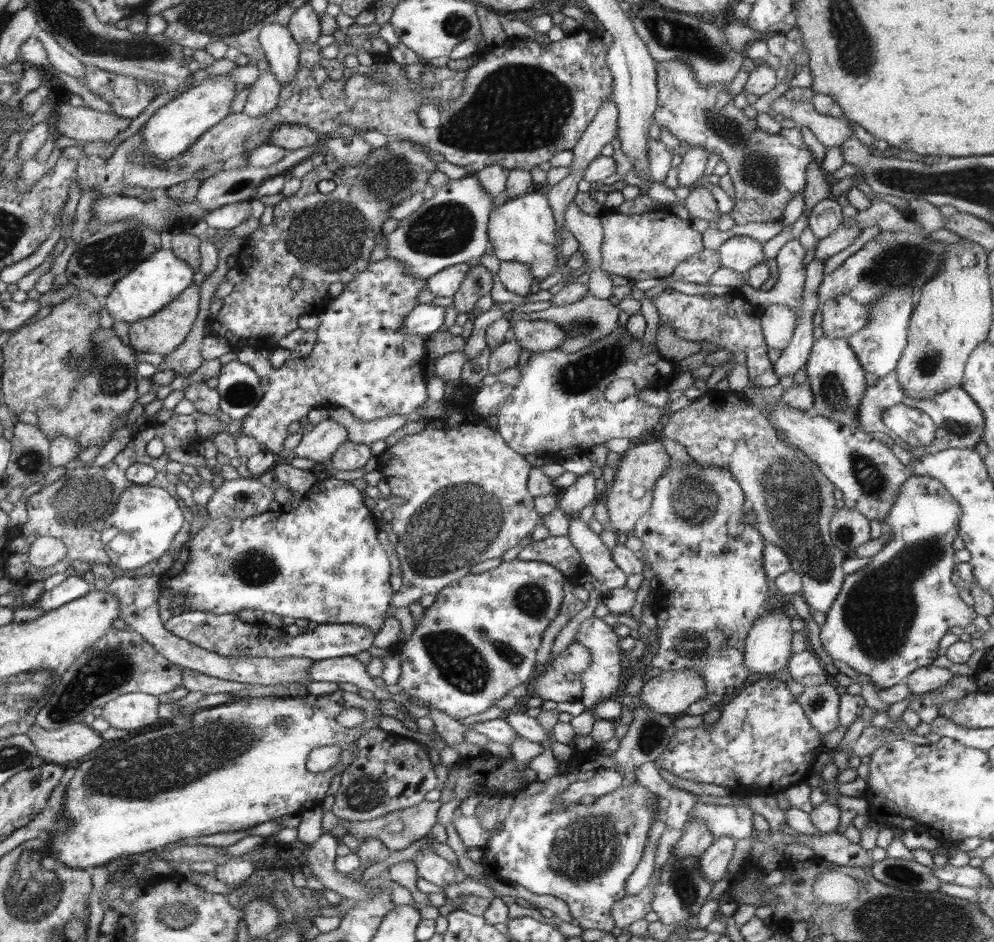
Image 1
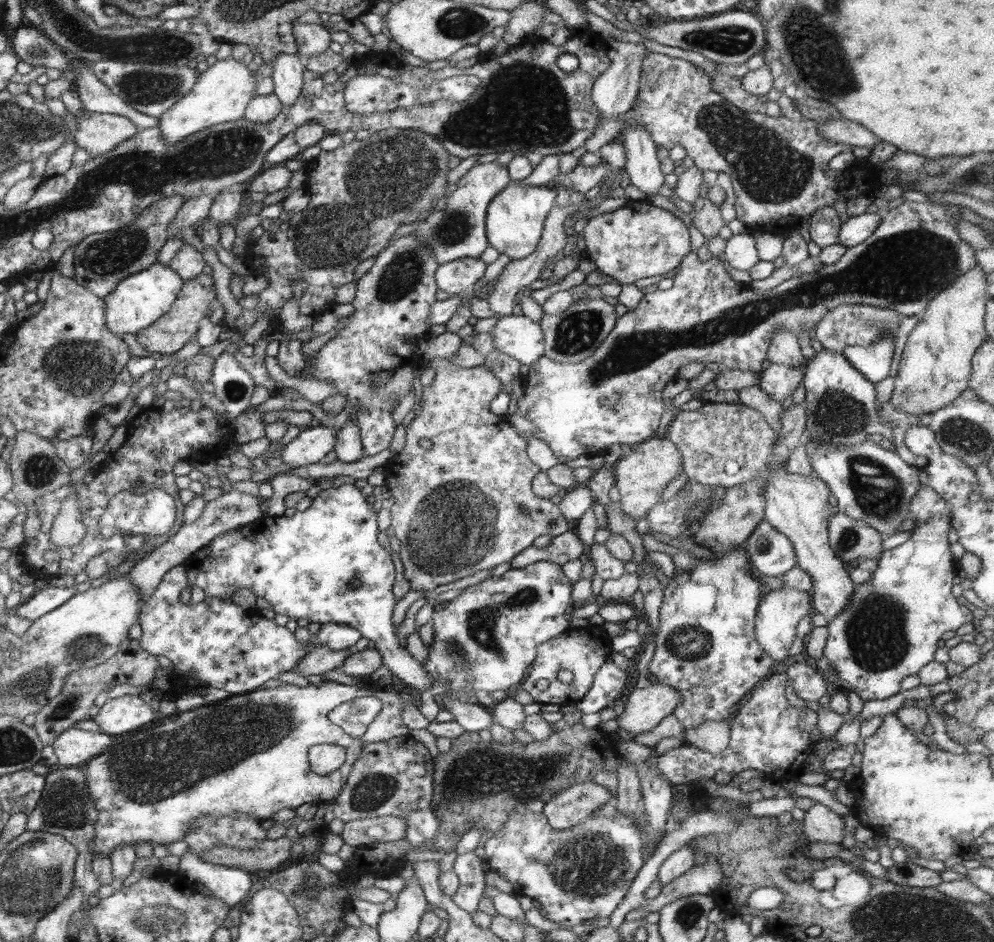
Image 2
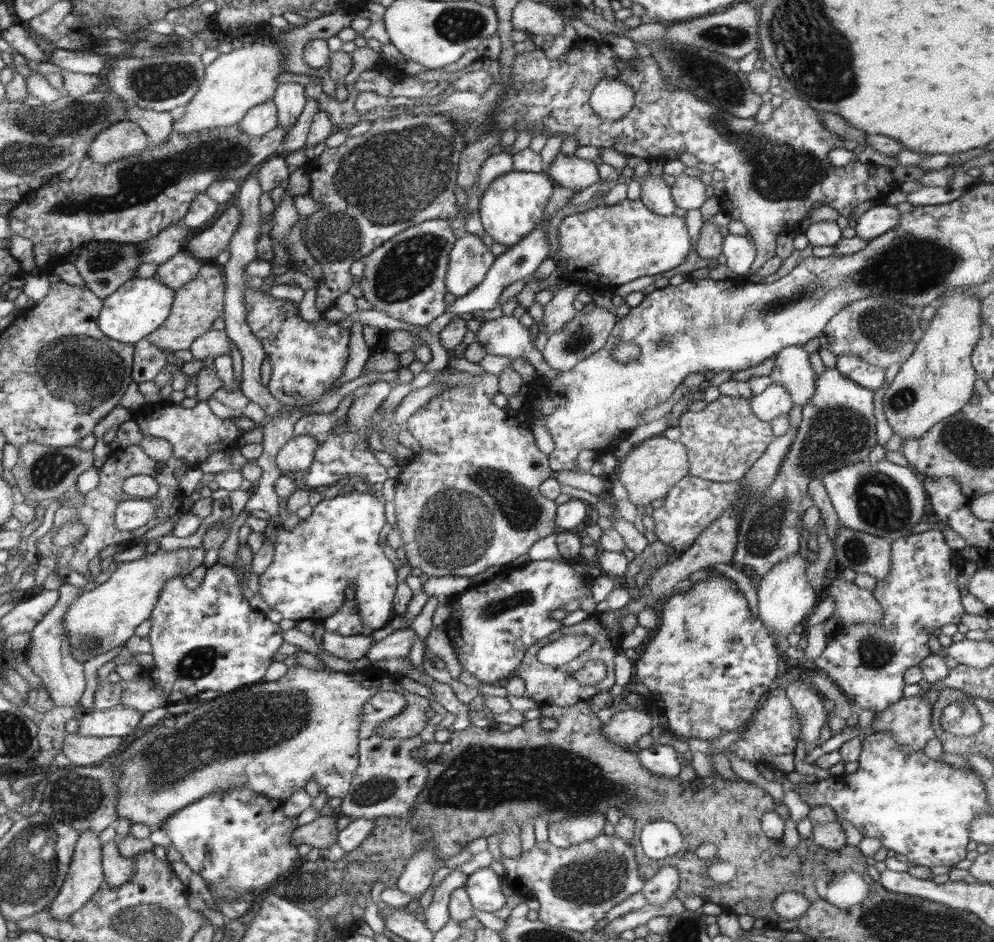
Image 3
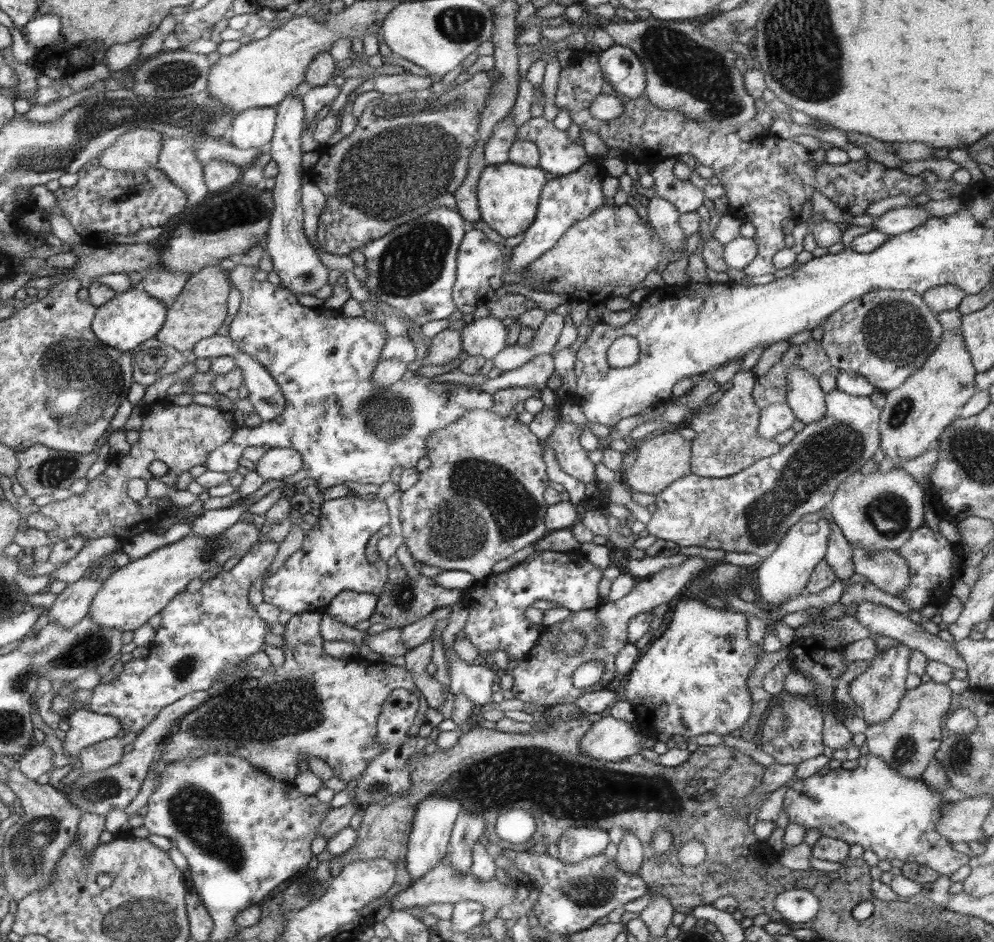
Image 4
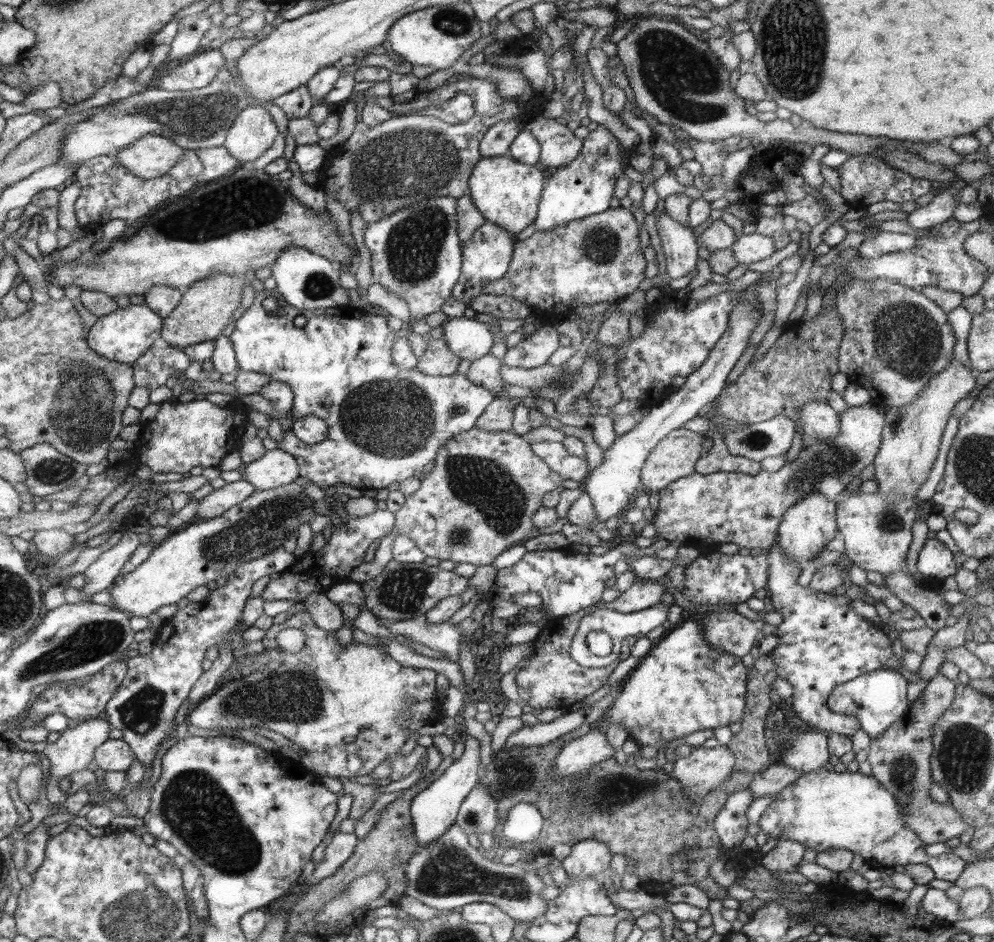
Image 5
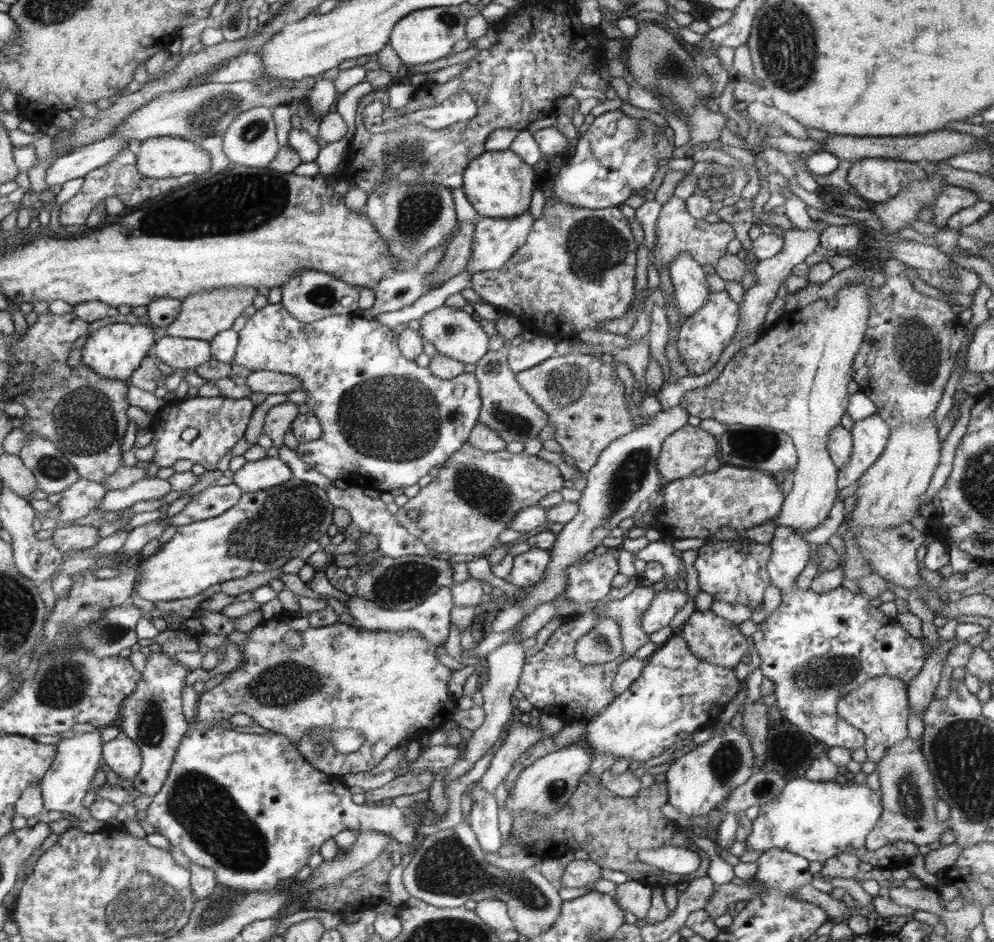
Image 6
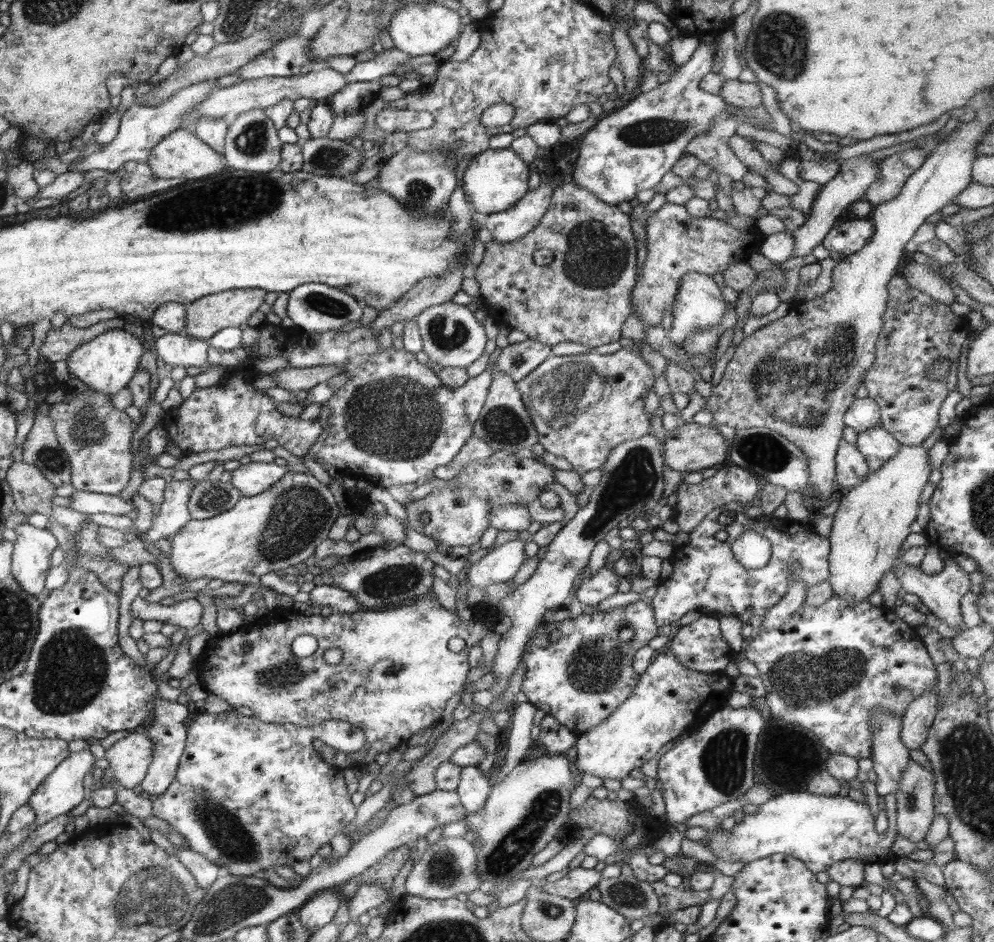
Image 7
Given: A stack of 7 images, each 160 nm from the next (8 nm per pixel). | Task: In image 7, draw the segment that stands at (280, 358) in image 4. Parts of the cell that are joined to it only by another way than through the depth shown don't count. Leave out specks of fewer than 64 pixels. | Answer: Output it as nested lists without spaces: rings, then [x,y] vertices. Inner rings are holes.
[[[266,322],[258,327],[262,331],[260,339],[258,340],[258,345],[256,345],[256,353],[244,349],[240,346],[228,354],[223,354],[220,356],[220,352],[216,350],[216,347],[210,348],[210,360],[209,364],[219,364],[227,369],[236,368],[244,363],[244,360],[248,357],[253,358],[264,358],[270,356],[276,356],[277,354],[285,354],[288,356],[290,361],[289,366],[298,368],[310,368],[311,366],[324,366],[324,365],[336,365],[341,368],[340,373],[344,373],[347,376],[347,383],[338,389],[338,392],[333,394],[333,397],[322,403],[320,414],[317,420],[322,423],[322,434],[318,437],[318,440],[310,447],[308,457],[317,457],[318,461],[321,463],[328,463],[330,466],[338,469],[338,472],[344,474],[345,478],[354,478],[360,482],[360,478],[364,478],[366,483],[374,484],[374,486],[382,486],[382,488],[388,488],[388,486],[402,485],[405,486],[409,483],[416,483],[419,478],[424,478],[431,474],[435,468],[438,466],[450,465],[452,458],[456,458],[457,454],[461,451],[461,448],[466,444],[466,441],[473,435],[473,428],[475,422],[479,419],[480,413],[482,412],[482,407],[484,406],[486,397],[489,393],[489,388],[491,385],[491,380],[493,379],[492,373],[488,368],[476,377],[471,377],[464,386],[459,386],[458,388],[448,388],[441,383],[439,376],[434,373],[432,369],[429,369],[427,365],[418,363],[416,361],[416,355],[413,352],[408,352],[406,349],[395,349],[393,348],[381,348],[379,341],[377,340],[378,334],[373,332],[372,328],[367,327],[356,327],[349,332],[344,333],[340,331],[339,328],[333,328],[332,330],[326,332],[306,332],[301,330],[298,326],[294,327],[283,327],[281,324],[273,324]]]

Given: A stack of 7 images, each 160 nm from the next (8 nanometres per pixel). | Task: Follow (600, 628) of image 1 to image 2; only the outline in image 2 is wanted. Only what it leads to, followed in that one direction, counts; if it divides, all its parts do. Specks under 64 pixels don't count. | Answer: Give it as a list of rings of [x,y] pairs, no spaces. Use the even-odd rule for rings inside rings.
[[[611,655],[606,656],[606,662],[595,674],[592,686],[587,690],[586,696],[576,704],[583,714],[601,712],[621,696],[626,686],[627,673],[616,667]]]

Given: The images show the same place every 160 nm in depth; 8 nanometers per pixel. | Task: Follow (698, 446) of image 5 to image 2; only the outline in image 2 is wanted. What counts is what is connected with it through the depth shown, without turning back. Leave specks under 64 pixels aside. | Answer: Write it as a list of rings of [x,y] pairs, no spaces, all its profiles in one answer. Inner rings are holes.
[[[665,437],[652,438],[633,446],[630,454],[612,465],[614,487],[620,494],[622,511],[632,520],[646,518],[650,509],[662,501],[664,489],[683,470],[680,449]]]

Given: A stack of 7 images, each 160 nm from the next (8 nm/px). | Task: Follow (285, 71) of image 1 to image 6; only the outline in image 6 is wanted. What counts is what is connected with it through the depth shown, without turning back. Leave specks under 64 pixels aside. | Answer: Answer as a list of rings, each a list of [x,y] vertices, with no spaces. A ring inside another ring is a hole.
[[[303,268],[280,288],[282,290],[281,303],[294,317],[302,322],[314,322],[328,316],[354,313],[358,308],[359,290],[346,284],[344,280],[330,276],[328,272],[320,272],[314,268]]]

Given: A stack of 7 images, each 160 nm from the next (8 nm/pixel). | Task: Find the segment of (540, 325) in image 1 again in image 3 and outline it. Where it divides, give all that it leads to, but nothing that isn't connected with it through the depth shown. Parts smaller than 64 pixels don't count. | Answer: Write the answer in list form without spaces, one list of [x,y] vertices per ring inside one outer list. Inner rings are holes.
[[[498,314],[496,319],[484,321],[476,334],[487,354],[508,357],[510,360],[524,357],[539,376],[555,378],[559,371],[544,360],[543,353],[532,342],[529,330],[530,327],[524,327],[516,317]]]

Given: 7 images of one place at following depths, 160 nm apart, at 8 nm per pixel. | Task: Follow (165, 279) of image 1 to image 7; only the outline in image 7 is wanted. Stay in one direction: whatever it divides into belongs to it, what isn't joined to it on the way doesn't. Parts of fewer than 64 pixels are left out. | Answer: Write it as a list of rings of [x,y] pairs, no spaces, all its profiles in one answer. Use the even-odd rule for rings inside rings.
[[[119,324],[114,330],[104,332],[104,334],[89,340],[68,356],[68,372],[77,376],[78,380],[84,382],[92,390],[97,390],[102,394],[117,395],[132,382],[133,376],[142,367],[140,356],[145,352],[142,341],[125,331]]]

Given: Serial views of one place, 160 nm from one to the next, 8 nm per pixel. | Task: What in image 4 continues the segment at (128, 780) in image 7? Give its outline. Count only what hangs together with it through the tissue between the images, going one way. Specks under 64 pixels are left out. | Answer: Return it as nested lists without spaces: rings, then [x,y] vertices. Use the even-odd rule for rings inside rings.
[[[128,732],[122,737],[106,739],[85,748],[79,755],[82,775],[98,772],[120,763],[124,756],[124,746],[134,742],[137,734],[138,732]]]

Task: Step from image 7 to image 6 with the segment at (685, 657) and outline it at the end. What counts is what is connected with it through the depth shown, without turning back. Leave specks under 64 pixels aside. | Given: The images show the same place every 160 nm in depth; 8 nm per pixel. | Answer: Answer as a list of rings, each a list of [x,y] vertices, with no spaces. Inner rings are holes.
[[[694,611],[690,619],[678,630],[678,634],[686,640],[690,652],[708,664],[733,668],[741,664],[741,658],[748,648],[748,638],[740,633],[740,625],[708,612]]]

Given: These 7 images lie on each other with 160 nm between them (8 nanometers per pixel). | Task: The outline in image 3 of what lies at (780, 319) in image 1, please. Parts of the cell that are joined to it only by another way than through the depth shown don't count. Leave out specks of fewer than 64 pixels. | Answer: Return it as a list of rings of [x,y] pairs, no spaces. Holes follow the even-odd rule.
[[[789,346],[775,354],[776,363],[767,376],[752,376],[747,383],[753,396],[762,394],[773,382],[783,386],[798,406],[804,406],[814,396],[816,377],[810,360],[810,353],[802,346]]]

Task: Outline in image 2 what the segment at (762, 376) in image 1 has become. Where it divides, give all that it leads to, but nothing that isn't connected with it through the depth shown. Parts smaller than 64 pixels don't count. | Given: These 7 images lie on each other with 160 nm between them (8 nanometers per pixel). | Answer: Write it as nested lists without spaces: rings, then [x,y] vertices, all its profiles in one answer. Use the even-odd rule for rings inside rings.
[[[906,200],[899,206],[884,212],[877,230],[870,235],[870,238],[867,238],[853,247],[846,248],[845,253],[838,262],[829,264],[828,266],[823,265],[823,267],[816,272],[794,274],[794,278],[790,278],[782,282],[782,284],[778,284],[776,288],[772,288],[772,290],[768,290],[767,292],[756,292],[756,290],[752,290],[748,285],[741,286],[738,282],[731,279],[726,269],[724,269],[724,263],[722,263],[720,259],[712,256],[708,261],[701,262],[698,260],[696,253],[692,251],[688,253],[679,264],[680,271],[672,278],[674,280],[673,288],[666,291],[656,290],[656,292],[650,292],[650,294],[644,293],[642,300],[634,310],[629,310],[617,318],[617,324],[608,333],[604,342],[594,351],[592,356],[580,362],[562,364],[554,362],[544,355],[542,358],[539,358],[537,362],[534,362],[534,364],[530,364],[528,374],[523,378],[525,385],[524,396],[518,401],[519,409],[513,415],[510,415],[508,420],[523,439],[528,440],[530,436],[535,436],[536,438],[540,438],[540,440],[544,440],[544,442],[550,446],[556,458],[559,458],[560,462],[564,462],[565,464],[567,461],[574,460],[579,456],[603,454],[612,444],[629,444],[632,447],[636,446],[637,443],[644,442],[646,438],[650,438],[650,436],[656,432],[658,426],[660,426],[660,418],[662,418],[662,414],[664,414],[664,410],[666,410],[666,403],[664,403],[662,398],[663,388],[670,381],[674,381],[678,378],[678,369],[682,368],[682,366],[686,366],[686,364],[701,362],[705,365],[707,362],[716,362],[723,370],[743,370],[744,372],[761,371],[762,362],[767,359],[767,352],[771,345],[772,337],[777,333],[779,328],[785,328],[785,330],[795,335],[801,328],[805,328],[805,330],[808,331],[812,330],[812,328],[815,328],[818,324],[818,321],[822,320],[826,312],[830,312],[833,308],[841,304],[872,305],[895,310],[906,316],[922,317],[927,304],[934,296],[942,292],[943,289],[946,289],[946,285],[950,285],[958,276],[962,276],[964,272],[968,272],[971,268],[974,268],[977,263],[976,251],[971,248],[968,242],[960,238],[960,234],[956,229],[957,221],[962,219],[962,214],[958,207],[947,207],[946,205],[936,203]]]

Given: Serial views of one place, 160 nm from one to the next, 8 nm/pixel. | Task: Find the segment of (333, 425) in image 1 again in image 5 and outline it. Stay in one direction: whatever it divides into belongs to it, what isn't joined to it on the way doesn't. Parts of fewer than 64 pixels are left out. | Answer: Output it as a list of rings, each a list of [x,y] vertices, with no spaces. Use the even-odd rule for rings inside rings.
[[[276,447],[267,450],[258,460],[246,464],[242,479],[250,482],[254,489],[266,491],[295,484],[299,475],[297,457]]]

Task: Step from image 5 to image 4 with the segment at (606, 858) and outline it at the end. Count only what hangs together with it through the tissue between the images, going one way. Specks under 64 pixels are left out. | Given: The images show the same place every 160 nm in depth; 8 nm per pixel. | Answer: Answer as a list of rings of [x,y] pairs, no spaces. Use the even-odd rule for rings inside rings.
[[[586,827],[569,828],[556,842],[559,859],[564,864],[576,864],[595,854],[602,854],[608,844],[608,830]]]

